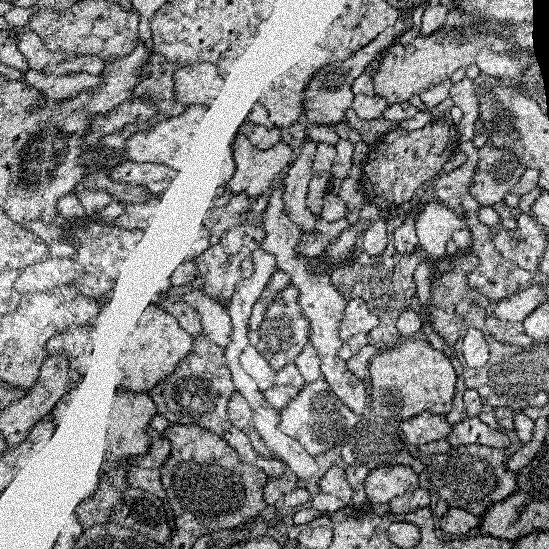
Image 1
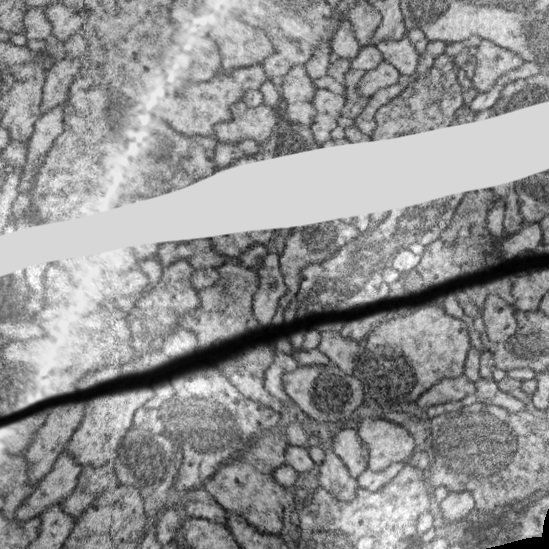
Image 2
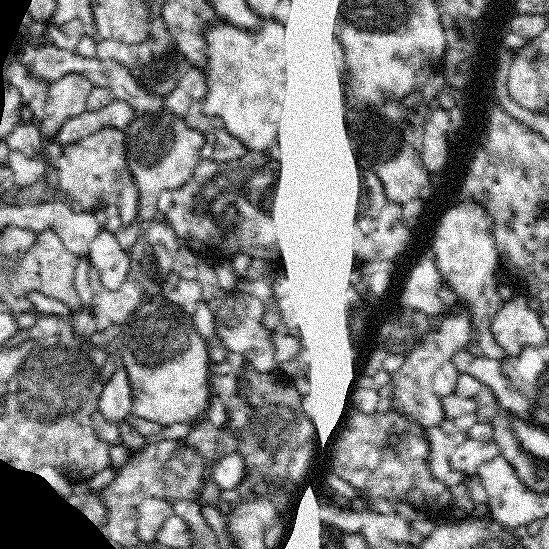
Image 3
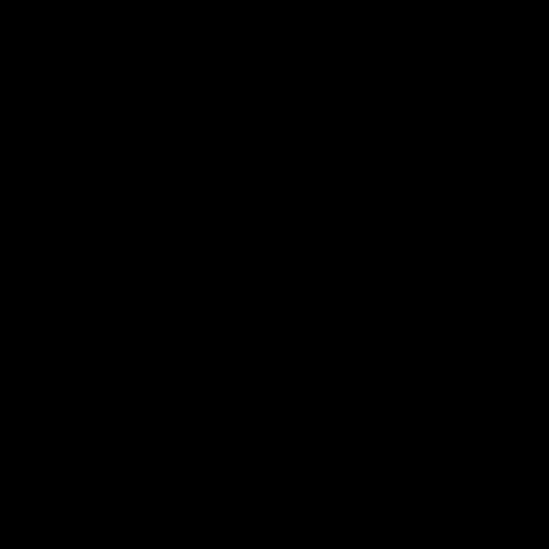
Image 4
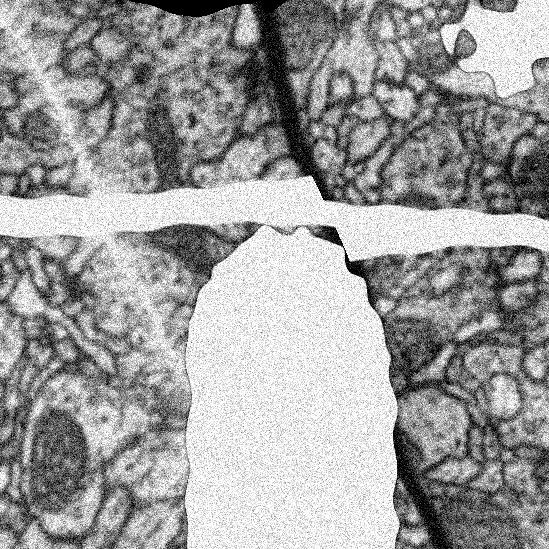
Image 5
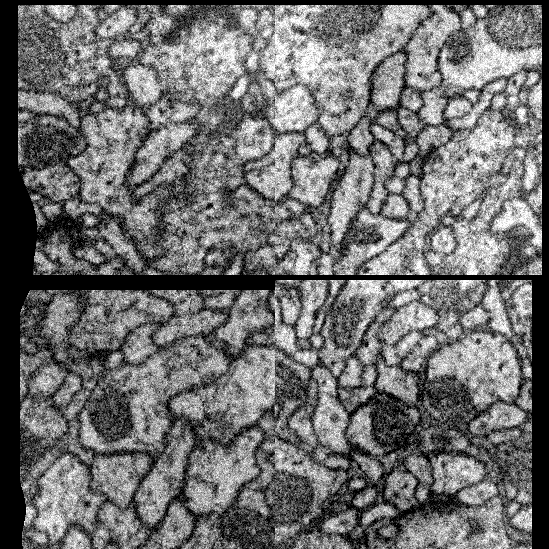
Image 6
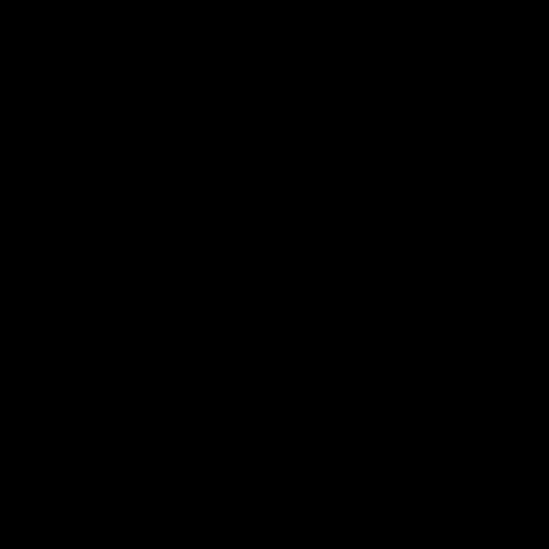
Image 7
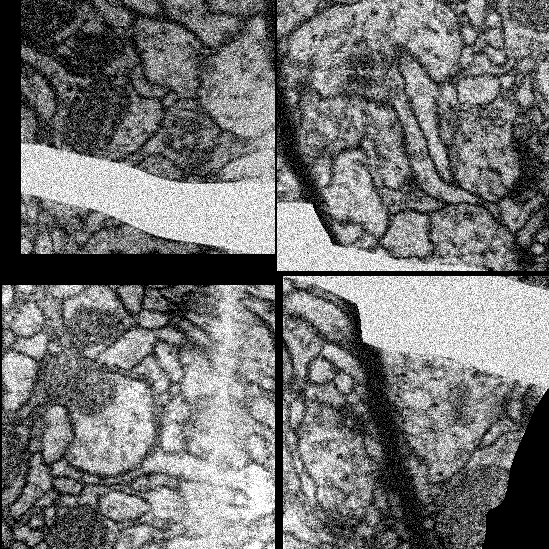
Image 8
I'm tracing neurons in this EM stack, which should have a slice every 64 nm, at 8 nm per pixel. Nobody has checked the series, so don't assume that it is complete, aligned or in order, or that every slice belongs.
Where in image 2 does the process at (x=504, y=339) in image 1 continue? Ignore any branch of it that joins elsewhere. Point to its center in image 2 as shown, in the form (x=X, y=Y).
(x=528, y=291)

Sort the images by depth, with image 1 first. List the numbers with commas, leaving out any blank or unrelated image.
1, 8, 6, 2, 5, 3

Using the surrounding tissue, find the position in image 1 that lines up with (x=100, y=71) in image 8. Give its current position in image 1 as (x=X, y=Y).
(x=168, y=501)

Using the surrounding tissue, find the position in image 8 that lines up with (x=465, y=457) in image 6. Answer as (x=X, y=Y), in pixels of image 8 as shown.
(x=30, y=393)

